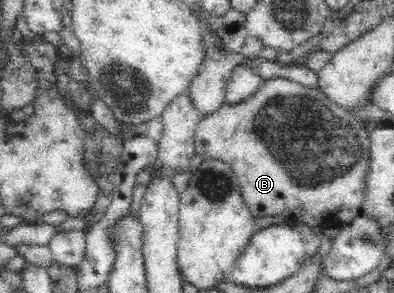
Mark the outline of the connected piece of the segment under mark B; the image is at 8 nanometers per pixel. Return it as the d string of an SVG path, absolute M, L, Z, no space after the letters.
M282 77L263 80L262 85L258 87L256 93L250 98L238 104L226 103L215 112L201 117L195 129L194 145L197 160L217 159L230 166L230 169L238 176L239 192L241 193L242 201L256 218L282 215L282 217L287 218L292 223L302 221L302 223L306 223L310 227L320 226L325 232L328 232L333 231L338 226L347 224L354 217L358 217L361 214L361 203L364 199L363 191L365 190L366 176L369 172L369 132L360 118L350 114L348 110L331 101L318 88L308 88L302 86L301 83Z

